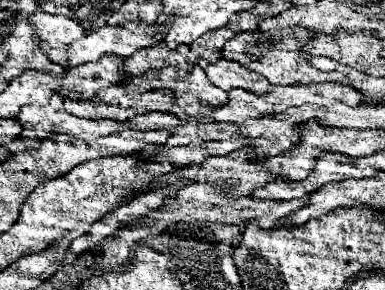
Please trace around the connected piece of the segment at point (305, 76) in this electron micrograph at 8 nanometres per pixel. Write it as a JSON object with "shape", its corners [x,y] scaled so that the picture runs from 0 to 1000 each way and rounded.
{"shape":[[[704,100],[699,114],[621,114],[605,134],[595,134],[579,169],[574,197],[595,210],[616,210],[621,224],[642,231],[647,245],[662,245],[704,293],[771,293],[771,286],[829,286],[829,279],[891,279],[891,259],[881,252],[834,252],[808,224],[782,224],[771,238],[771,210],[797,210],[792,190],[777,183],[777,162],[803,141],[803,121],[792,100]]]}

